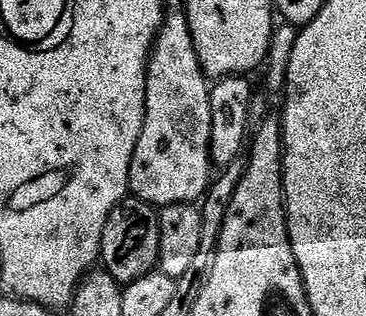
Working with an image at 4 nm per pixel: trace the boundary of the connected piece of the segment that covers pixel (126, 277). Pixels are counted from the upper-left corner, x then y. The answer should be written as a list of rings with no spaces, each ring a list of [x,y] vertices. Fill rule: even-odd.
[[[128,196],[109,212],[109,220],[103,233],[101,266],[121,284],[137,280],[150,274],[159,265],[159,248],[161,234],[159,232],[159,216],[156,207],[140,198]]]

